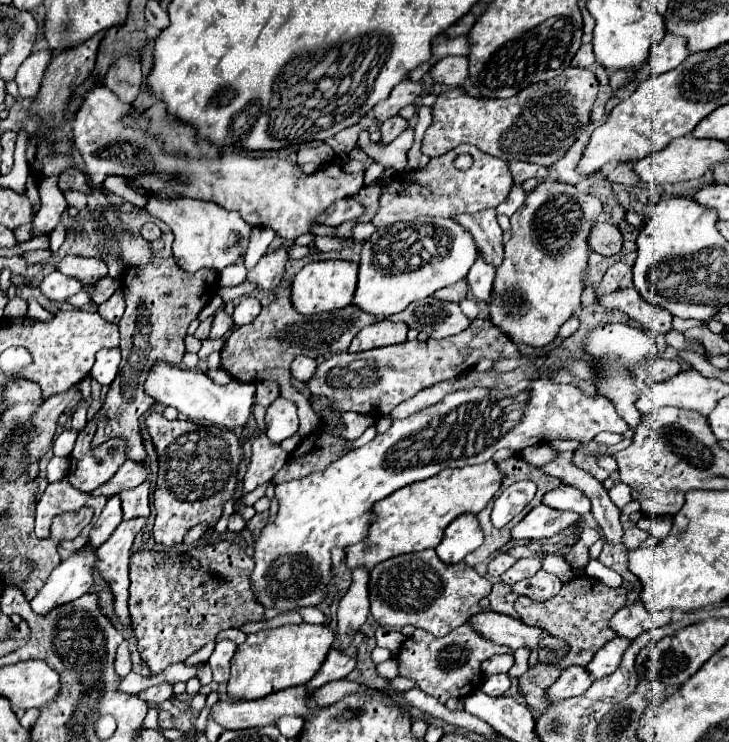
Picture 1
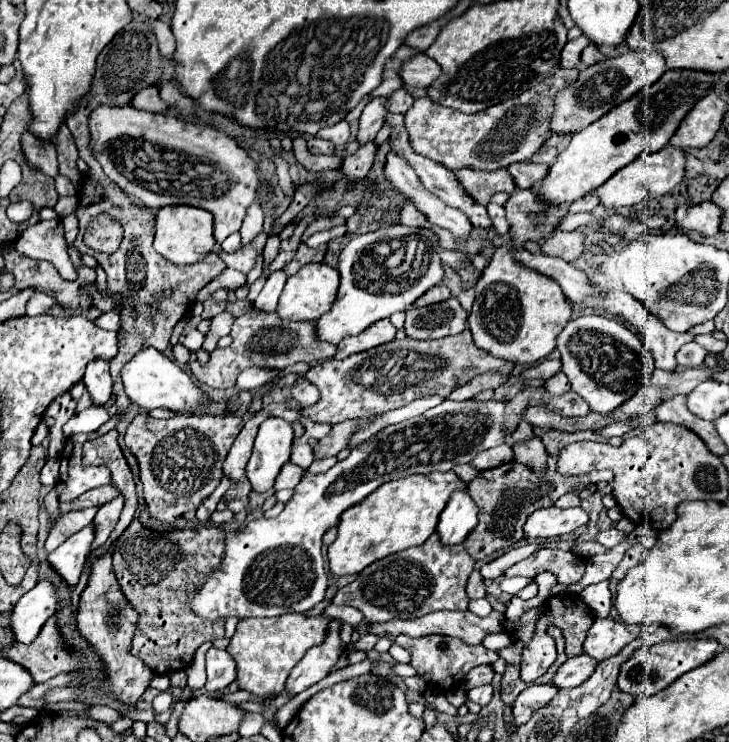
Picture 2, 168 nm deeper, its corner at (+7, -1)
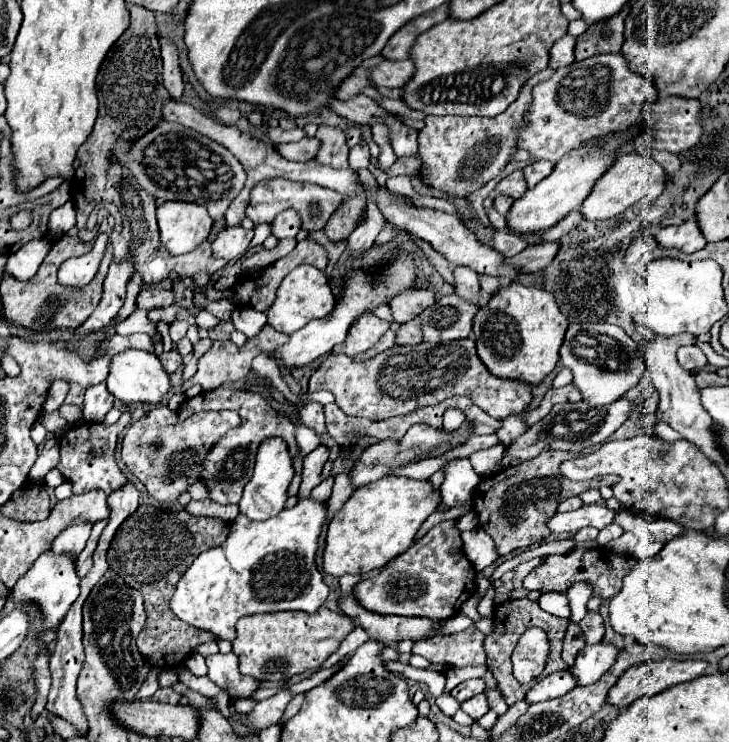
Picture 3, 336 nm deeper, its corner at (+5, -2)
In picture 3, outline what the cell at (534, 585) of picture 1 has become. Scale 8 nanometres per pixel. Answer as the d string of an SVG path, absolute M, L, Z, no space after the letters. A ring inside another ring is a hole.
M543 593L541 601L538 603L543 610L551 615L569 618L569 599L563 593Z

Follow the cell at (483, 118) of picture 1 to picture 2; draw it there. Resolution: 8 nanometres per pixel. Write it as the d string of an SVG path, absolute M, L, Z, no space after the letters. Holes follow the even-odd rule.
M559 68L553 76L545 78L535 88L477 114L463 114L453 108L445 108L433 102L429 96L417 98L405 114L405 126L409 130L411 146L417 154L441 162L449 170L465 166L475 170L497 170L507 168L513 162L531 160L531 156L539 152L545 140L553 134L549 122L553 118L553 100L557 92L571 86L577 80L577 74L577 68Z

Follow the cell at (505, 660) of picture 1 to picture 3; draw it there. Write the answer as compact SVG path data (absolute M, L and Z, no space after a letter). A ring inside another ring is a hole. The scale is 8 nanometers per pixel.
M469 679L469 681L459 683L459 685L451 691L451 695L453 695L459 703L463 703L463 701L467 701L467 699L471 699L471 697L483 693L483 691L485 691L483 679Z

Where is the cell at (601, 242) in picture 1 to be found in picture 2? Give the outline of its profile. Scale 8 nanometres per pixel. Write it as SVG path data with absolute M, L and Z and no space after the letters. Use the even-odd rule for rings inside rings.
M579 230L557 232L549 238L549 242L545 242L545 246L541 246L541 250L549 256L559 256L565 258L567 262L573 262L585 250L585 234Z

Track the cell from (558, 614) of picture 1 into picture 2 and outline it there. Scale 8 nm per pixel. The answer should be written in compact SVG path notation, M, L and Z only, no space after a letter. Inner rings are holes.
M565 592L547 600L545 612L537 618L537 628L559 628L565 638L565 652L571 658L583 652L583 642L593 620L595 612L581 600L581 596Z

